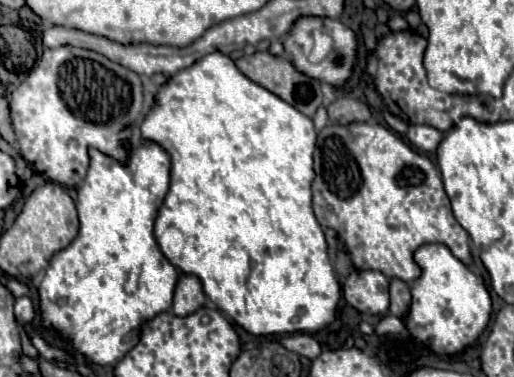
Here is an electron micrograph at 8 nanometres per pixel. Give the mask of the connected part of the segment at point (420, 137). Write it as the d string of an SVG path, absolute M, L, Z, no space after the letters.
M410 125L406 135L410 143L420 151L436 151L438 143L442 141L442 133L430 125Z

